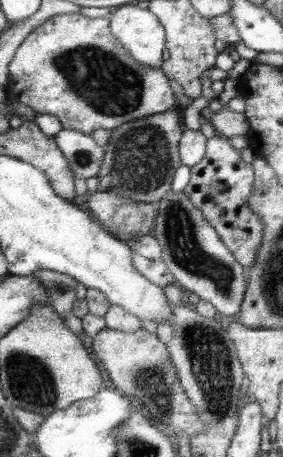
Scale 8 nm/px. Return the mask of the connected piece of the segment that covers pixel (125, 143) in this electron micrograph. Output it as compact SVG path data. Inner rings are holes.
M172 108L166 114L150 118L138 118L126 126L118 126L112 132L110 144L106 146L106 162L100 172L98 192L110 192L116 198L132 200L142 206L158 204L174 190L174 180L182 162L182 138L184 138L182 116Z

